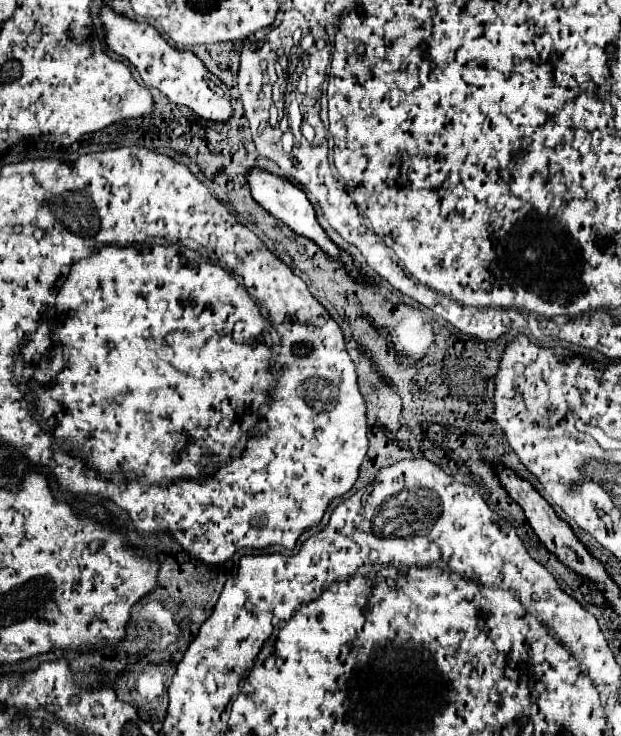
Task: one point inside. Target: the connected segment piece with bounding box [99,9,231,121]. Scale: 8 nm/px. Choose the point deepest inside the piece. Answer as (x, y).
(180, 75)

